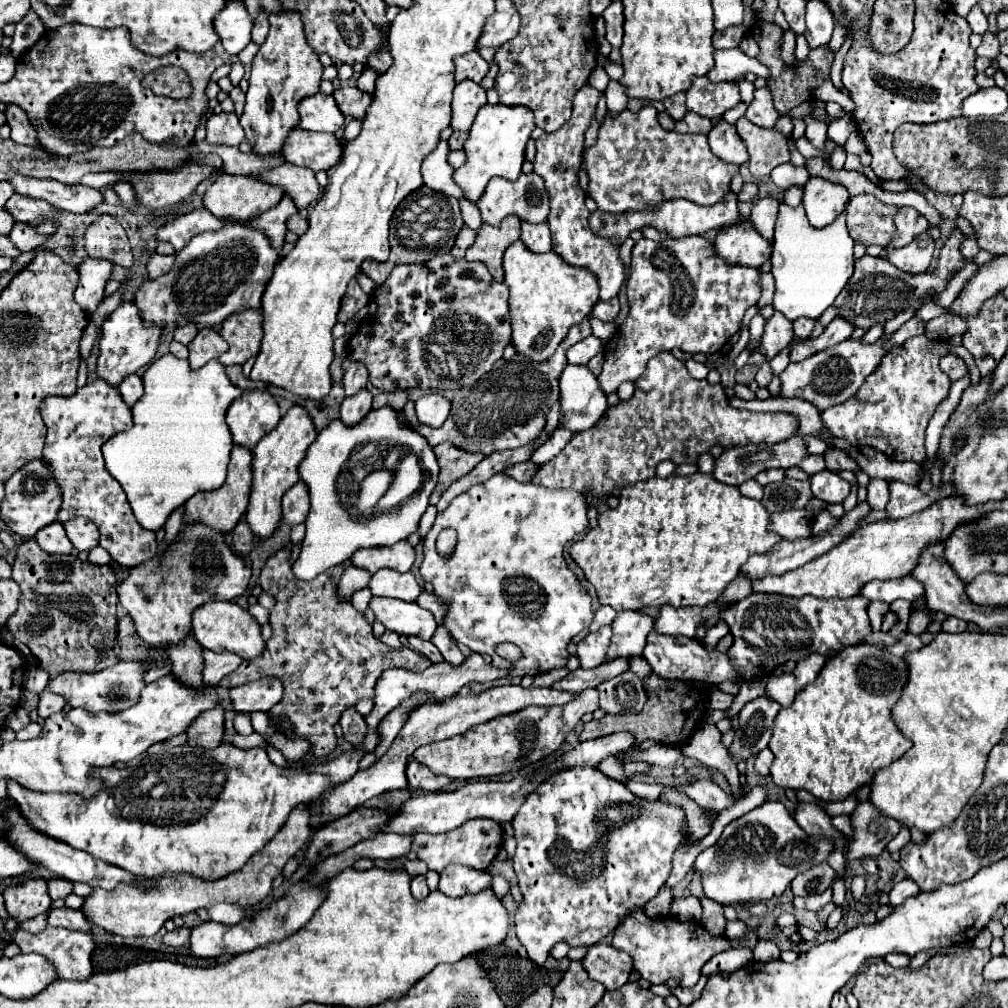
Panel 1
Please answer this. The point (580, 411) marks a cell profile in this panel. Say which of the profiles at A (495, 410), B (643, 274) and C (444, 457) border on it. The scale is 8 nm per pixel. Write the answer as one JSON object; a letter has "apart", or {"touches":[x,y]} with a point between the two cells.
{"A":{"touches":[558,381]},"B":{"touches":[600,387]},"C":"apart"}

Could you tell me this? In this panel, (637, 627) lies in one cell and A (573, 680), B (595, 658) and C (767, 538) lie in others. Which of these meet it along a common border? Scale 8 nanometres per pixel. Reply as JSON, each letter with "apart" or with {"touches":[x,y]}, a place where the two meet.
{"A":{"touches":[618,657]},"B":{"touches":[609,642]},"C":{"touches":[627,609]}}

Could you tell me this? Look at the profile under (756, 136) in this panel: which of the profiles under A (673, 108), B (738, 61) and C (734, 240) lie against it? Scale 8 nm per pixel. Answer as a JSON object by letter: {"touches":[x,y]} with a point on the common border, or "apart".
{"A":"apart","B":"apart","C":"apart"}

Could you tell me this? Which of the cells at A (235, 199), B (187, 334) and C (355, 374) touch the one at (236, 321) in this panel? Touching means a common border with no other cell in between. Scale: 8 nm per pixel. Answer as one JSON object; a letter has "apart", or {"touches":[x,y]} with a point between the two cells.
{"A":"apart","B":"apart","C":"apart"}

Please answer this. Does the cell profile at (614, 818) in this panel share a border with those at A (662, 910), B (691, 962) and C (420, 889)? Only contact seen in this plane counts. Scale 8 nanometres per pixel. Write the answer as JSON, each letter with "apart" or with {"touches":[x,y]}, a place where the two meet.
{"A":{"touches":[652,897]},"B":{"touches":[625,916]},"C":"apart"}

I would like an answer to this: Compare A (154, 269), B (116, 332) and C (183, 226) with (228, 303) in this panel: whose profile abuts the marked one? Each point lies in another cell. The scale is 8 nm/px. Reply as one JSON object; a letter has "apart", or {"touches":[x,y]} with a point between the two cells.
{"A":{"touches":[167,272]},"B":{"touches":[143,317]},"C":{"touches":[200,233]}}

